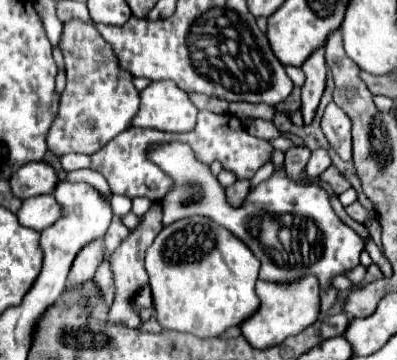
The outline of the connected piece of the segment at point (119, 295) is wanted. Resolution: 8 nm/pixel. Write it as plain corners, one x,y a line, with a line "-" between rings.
155,202
151,206
151,210
143,216
143,222
137,230
133,230
129,234
129,238
111,254
111,268
113,268
113,274
115,274
115,286
117,286
117,292
115,292
115,300
113,300
113,306
111,306
111,320
113,322
119,322
119,324
129,324
131,328
141,328
143,326
143,320
141,316
133,310
131,302
133,298
137,296
137,292
147,284
147,272
145,272
145,266
143,266
143,260
145,260
145,250
149,248
149,244
155,240
155,236
161,232
161,206

